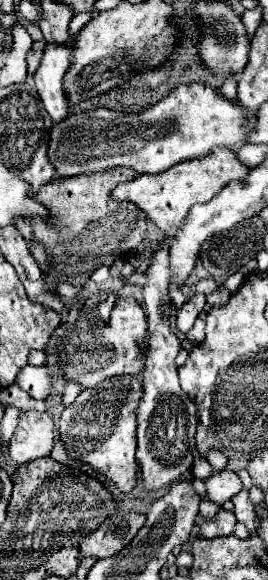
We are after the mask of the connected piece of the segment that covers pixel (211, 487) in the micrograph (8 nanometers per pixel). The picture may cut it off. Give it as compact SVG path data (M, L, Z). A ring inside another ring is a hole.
M221 470L221 472L213 472L207 480L205 480L205 496L209 502L217 502L223 504L227 500L231 500L233 494L237 494L241 490L241 480L235 472L231 470Z

